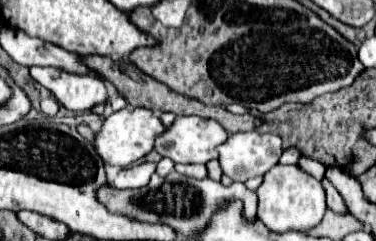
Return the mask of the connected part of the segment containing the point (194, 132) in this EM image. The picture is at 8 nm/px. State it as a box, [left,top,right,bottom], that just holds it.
[155,117,227,163]

